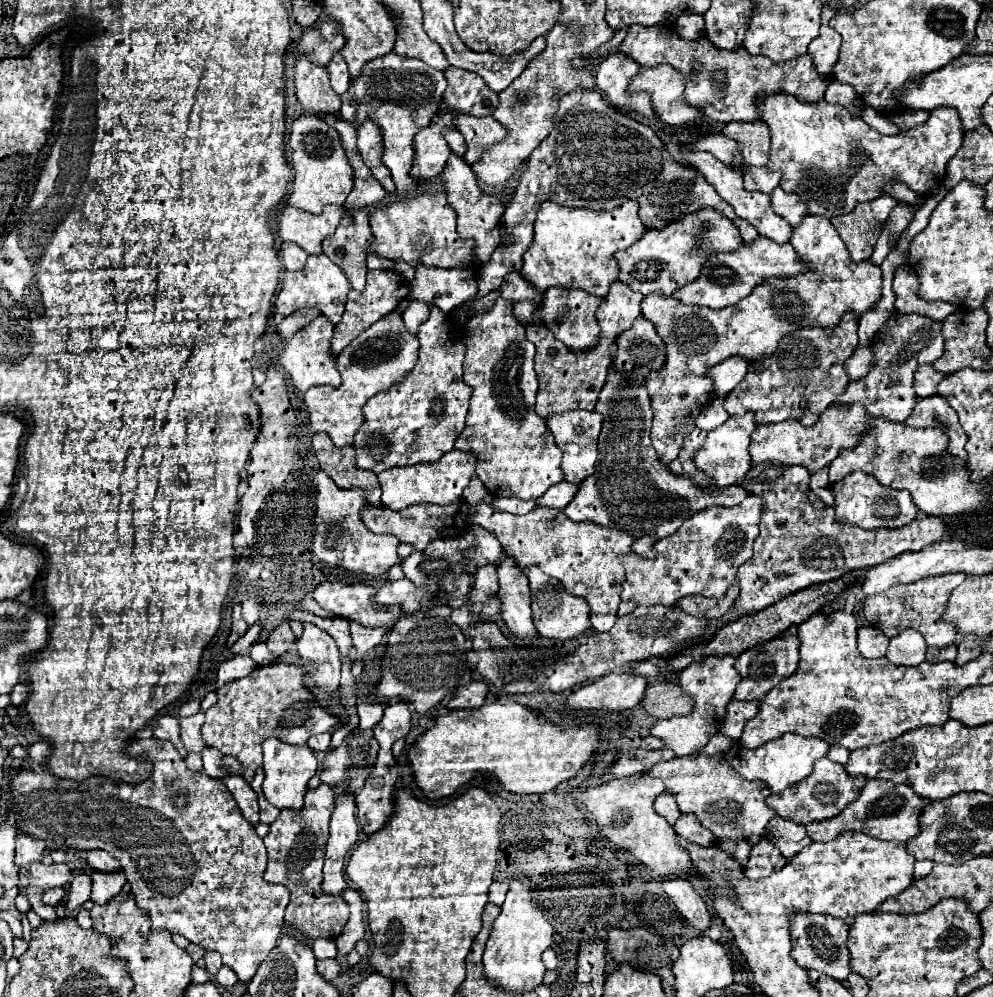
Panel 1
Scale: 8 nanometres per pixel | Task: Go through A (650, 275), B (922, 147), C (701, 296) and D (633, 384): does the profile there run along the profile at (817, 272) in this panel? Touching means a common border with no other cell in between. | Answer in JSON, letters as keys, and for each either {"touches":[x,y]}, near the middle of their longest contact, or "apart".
{"A":{"touches":[658,294]},"B":{"touches":[821,216]},"C":{"touches":[754,288]},"D":{"touches":[650,429]}}

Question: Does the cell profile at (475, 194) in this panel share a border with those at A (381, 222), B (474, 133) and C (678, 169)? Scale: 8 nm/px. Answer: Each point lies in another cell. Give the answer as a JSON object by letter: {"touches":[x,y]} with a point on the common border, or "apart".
{"A":{"touches":[456,228]},"B":{"touches":[466,162]},"C":{"touches":[501,218]}}

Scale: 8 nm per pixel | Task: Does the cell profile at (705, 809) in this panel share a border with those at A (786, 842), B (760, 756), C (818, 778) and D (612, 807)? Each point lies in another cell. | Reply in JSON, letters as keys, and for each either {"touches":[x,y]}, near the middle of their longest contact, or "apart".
{"A":{"touches":[767,825]},"B":{"touches":[745,777]},"C":{"touches":[769,805]},"D":{"touches":[659,778]}}

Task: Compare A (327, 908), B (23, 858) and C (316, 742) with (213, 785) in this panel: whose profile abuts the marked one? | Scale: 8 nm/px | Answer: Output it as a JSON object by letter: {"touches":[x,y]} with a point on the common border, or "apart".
{"A":{"touches":[275,883]},"B":{"touches":[33,835]},"C":"apart"}

